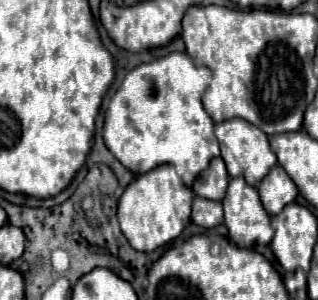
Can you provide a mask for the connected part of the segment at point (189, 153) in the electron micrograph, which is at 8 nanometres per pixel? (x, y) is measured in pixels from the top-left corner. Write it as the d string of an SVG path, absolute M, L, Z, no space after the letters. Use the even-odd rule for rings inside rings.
M171 52L133 68L105 112L103 136L107 148L135 174L145 174L159 164L173 164L179 170L181 180L191 186L207 168L209 160L219 156L213 120L201 104L209 80L209 68L195 66L185 52Z

